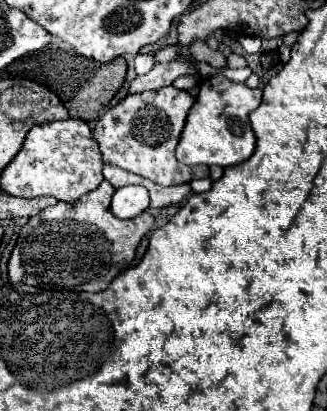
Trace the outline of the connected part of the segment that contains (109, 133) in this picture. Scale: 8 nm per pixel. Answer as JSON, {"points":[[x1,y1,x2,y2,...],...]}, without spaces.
{"points":[[173,86,141,92,137,96,127,96,119,104,111,106,97,122,93,136,99,142,103,162,117,164,133,174,145,176,161,186,187,184,195,178,209,176,207,166,185,166,175,158,175,146,179,134,185,126,185,118,195,104,195,96,189,92,181,92]]}

